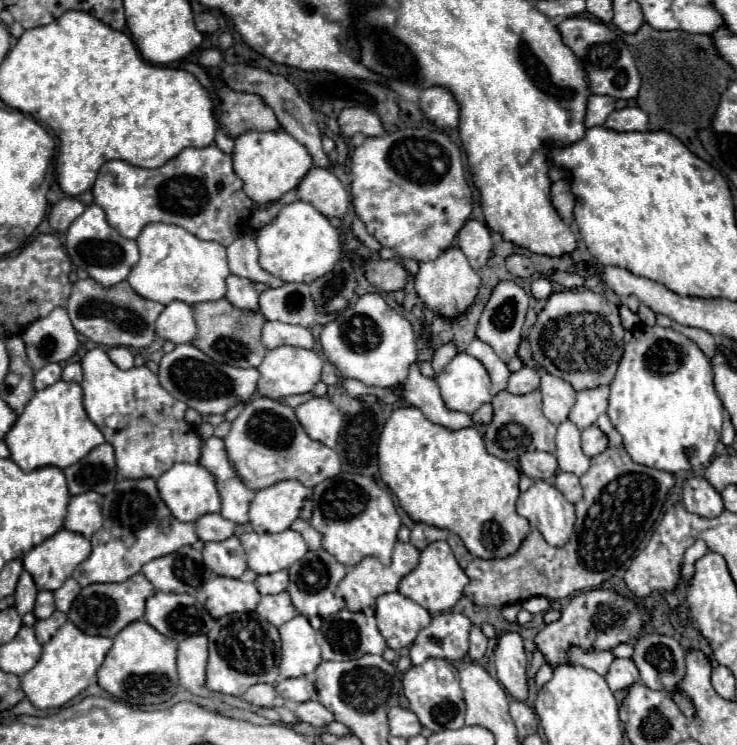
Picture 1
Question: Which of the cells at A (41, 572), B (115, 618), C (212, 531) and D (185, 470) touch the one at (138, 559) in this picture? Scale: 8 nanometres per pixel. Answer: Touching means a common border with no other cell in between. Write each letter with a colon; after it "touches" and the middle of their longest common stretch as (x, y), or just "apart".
A: touches (83, 559)
B: touches (111, 582)
C: touches (195, 530)
D: touches (168, 506)

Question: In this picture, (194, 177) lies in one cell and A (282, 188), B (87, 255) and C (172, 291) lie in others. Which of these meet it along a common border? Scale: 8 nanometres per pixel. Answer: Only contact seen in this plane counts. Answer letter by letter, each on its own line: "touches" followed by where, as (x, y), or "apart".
A: touches (242, 182)
B: touches (111, 224)
C: touches (184, 229)

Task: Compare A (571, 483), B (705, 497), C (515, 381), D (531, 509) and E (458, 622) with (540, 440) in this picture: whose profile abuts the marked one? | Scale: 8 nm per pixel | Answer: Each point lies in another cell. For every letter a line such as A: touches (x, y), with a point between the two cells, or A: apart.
A: apart
B: apart
C: touches (522, 394)
D: apart
E: apart

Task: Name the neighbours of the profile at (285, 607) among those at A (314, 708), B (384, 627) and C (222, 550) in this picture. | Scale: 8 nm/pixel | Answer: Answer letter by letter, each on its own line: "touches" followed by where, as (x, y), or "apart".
A: apart
B: apart
C: apart

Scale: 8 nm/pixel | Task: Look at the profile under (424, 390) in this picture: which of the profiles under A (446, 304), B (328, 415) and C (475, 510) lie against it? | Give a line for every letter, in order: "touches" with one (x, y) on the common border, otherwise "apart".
A: apart
B: apart
C: touches (439, 423)

